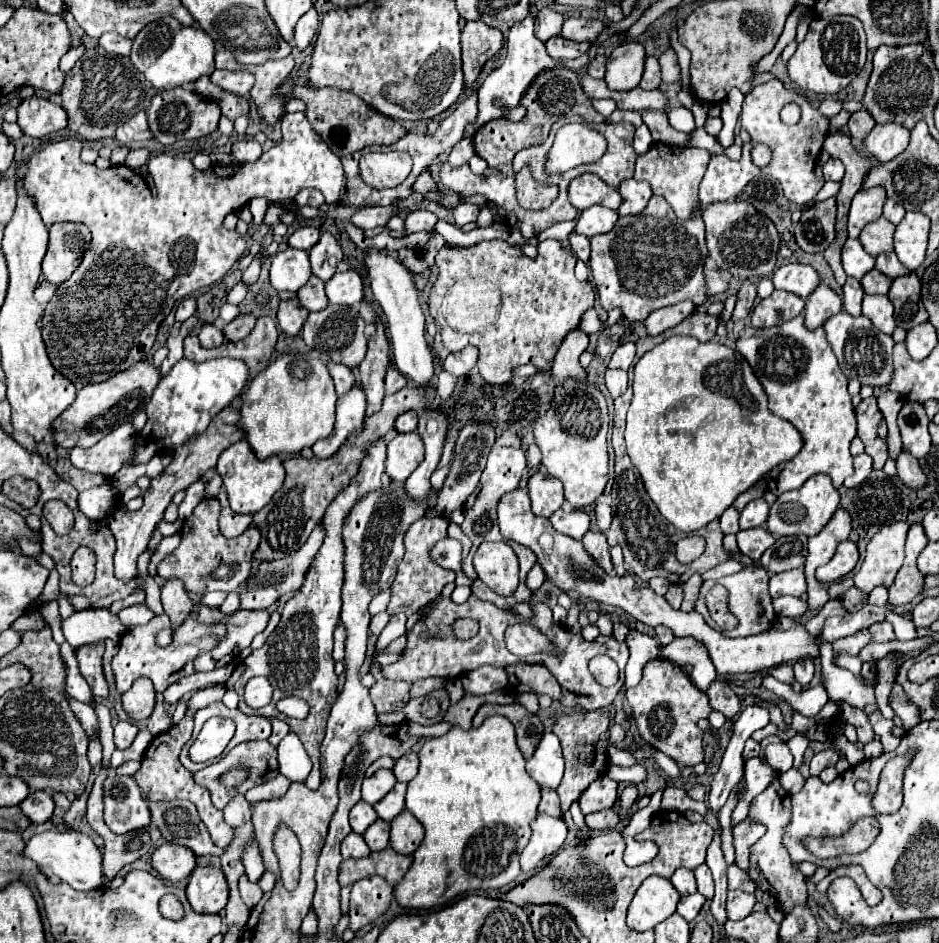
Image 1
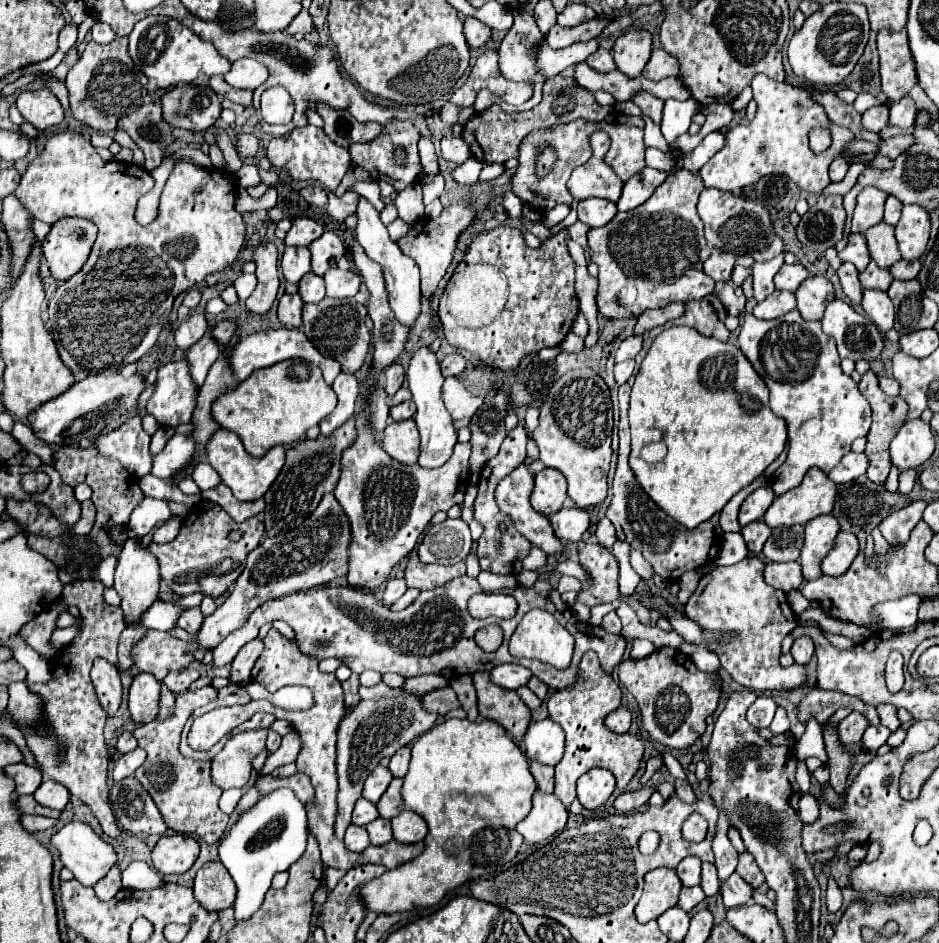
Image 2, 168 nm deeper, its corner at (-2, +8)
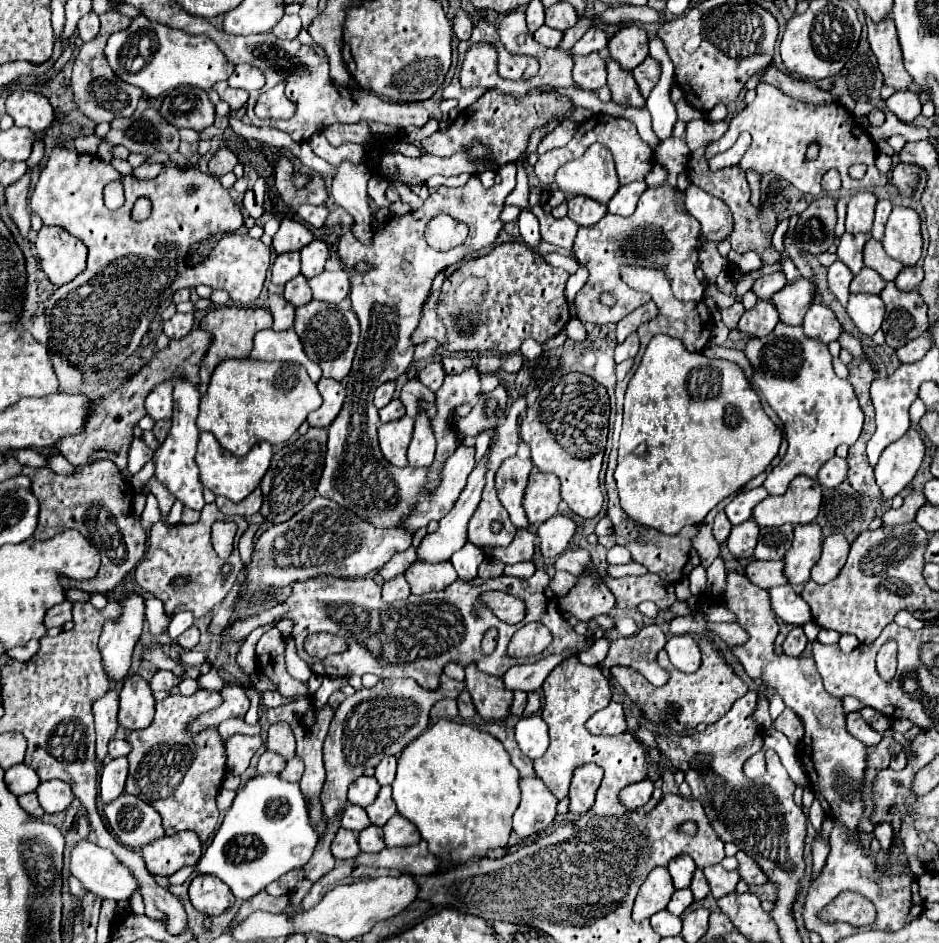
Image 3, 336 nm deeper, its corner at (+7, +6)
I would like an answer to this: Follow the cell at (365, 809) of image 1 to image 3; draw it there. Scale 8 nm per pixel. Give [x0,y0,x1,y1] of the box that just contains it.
[341,803,371,833]

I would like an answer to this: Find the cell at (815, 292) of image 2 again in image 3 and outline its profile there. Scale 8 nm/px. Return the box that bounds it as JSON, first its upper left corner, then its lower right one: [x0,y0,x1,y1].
[775,279,815,325]

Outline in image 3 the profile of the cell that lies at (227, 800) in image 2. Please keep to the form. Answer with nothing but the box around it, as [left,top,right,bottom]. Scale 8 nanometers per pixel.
[217,789,237,811]

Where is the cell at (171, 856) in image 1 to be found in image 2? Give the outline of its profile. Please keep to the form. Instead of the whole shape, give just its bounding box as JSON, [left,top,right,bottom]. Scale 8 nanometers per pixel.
[152,835,198,875]

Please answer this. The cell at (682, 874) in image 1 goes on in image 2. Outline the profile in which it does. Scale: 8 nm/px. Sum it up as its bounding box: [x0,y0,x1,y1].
[676,857,702,887]

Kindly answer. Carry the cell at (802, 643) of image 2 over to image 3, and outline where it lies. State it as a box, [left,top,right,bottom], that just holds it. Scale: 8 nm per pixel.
[783,627,807,657]

